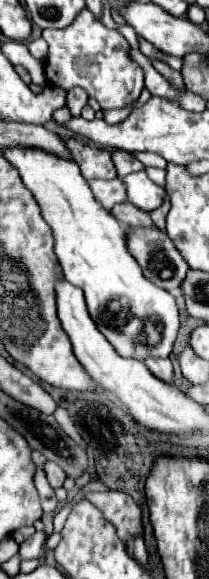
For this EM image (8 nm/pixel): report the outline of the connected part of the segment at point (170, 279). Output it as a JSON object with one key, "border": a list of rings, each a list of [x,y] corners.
{"border":[[[131,228],[127,234],[127,246],[143,268],[145,278],[155,286],[171,292],[185,280],[189,266],[165,232]]]}

